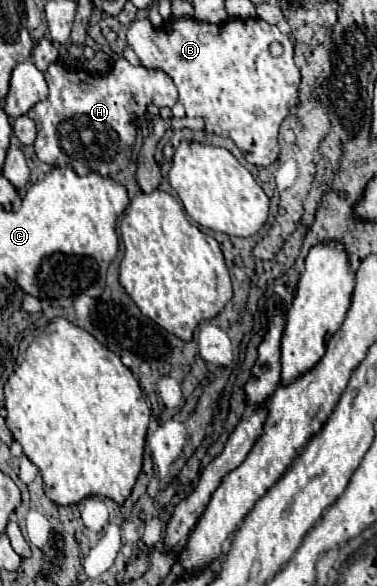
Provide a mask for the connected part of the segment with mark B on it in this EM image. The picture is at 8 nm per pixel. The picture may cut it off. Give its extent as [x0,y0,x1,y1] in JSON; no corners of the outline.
[127,18,301,166]

